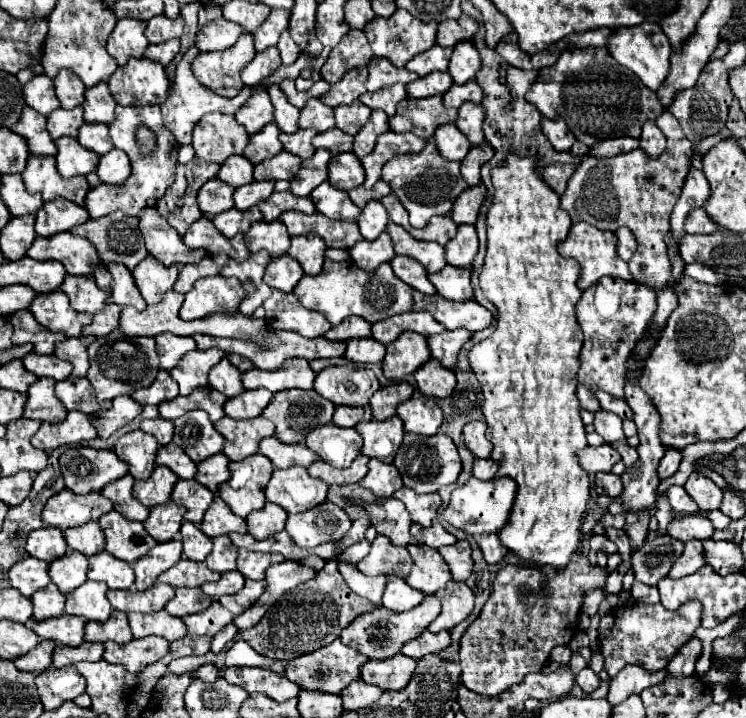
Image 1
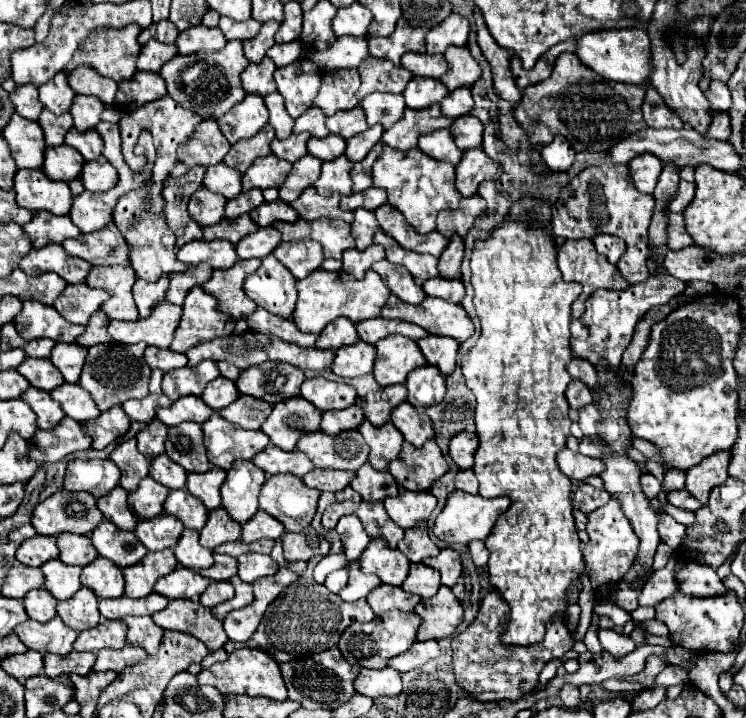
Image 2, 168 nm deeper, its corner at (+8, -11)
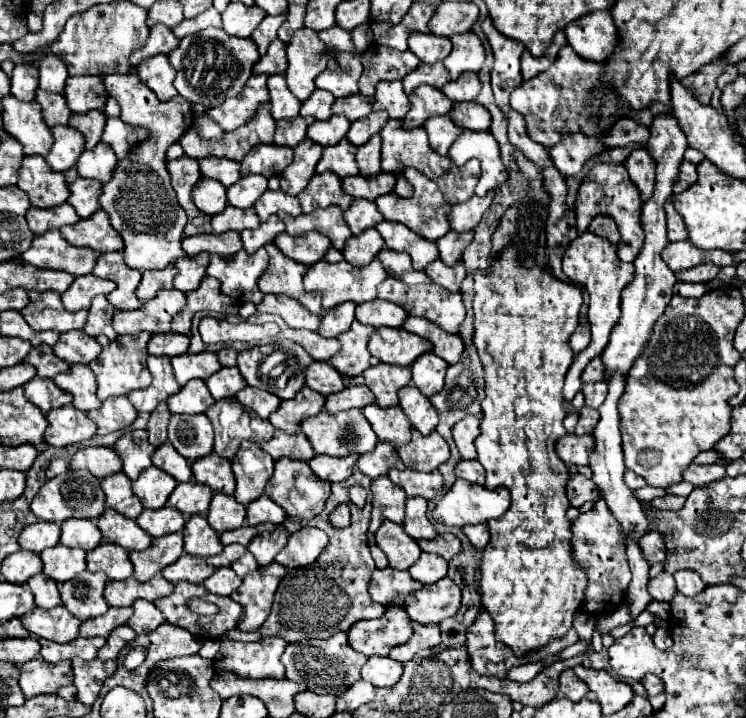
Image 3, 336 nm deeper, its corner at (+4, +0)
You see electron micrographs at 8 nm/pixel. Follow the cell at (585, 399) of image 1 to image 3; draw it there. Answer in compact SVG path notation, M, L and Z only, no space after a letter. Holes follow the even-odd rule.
M595 357L583 371L581 375L581 383L587 385L587 383L597 383L597 381L603 381L603 363L601 363L601 357Z

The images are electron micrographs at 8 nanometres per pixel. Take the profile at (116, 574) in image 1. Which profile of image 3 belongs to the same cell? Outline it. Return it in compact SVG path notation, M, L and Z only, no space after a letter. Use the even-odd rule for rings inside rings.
M101 543L97 549L87 553L87 569L103 571L113 581L129 579L133 575L133 565L127 557L127 551L111 543Z

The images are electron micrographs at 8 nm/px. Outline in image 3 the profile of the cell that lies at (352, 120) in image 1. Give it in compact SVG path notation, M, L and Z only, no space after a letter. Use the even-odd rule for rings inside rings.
M351 95L351 97L337 99L333 103L333 113L341 113L341 115L345 115L353 123L357 119L367 117L371 113L371 105L373 105L373 97Z

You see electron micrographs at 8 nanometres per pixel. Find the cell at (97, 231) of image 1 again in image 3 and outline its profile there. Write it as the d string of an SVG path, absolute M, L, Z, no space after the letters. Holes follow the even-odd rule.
M103 209L95 211L89 219L81 219L75 225L65 225L61 233L75 247L89 247L99 253L123 249L123 239L119 233L115 233L115 229L111 229L111 221Z

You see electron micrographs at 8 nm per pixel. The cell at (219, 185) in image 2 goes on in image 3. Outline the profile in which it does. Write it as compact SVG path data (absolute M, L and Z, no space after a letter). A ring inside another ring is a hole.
M207 157L199 161L201 165L201 173L205 177L217 179L221 181L225 187L233 185L235 181L239 181L241 173L239 173L239 163L231 161L231 159L215 159L215 157Z

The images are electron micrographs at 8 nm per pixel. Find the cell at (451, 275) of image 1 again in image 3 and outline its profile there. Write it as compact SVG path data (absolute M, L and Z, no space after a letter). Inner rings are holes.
M439 259L433 261L431 265L427 265L425 273L427 273L427 277L433 283L445 287L447 291L459 291L461 289L461 281L465 279L465 267L461 263L457 263L453 267L447 267Z

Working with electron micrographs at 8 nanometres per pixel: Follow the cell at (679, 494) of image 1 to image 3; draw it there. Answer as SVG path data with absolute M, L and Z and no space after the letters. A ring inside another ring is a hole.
M691 463L691 465L683 471L683 481L691 483L693 487L709 485L711 481L723 477L721 473L725 475L725 467L723 467L723 465L717 465L717 463L713 463L713 465L695 465L695 463Z

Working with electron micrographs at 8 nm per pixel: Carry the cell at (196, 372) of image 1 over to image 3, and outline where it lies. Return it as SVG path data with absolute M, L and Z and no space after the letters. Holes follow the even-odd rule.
M203 351L203 353L197 353L197 355L191 355L191 353L185 353L185 355L179 355L175 359L171 359L173 363L173 373L175 373L175 379L177 383L183 387L189 379L207 379L211 377L215 371L221 369L219 361L217 361L217 355L211 353L211 351Z

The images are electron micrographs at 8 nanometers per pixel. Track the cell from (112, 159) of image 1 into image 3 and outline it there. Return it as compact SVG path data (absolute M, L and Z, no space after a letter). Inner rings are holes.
M99 143L91 151L81 153L77 161L77 171L85 179L97 179L101 183L107 183L111 179L115 165L117 165L117 157L111 145Z

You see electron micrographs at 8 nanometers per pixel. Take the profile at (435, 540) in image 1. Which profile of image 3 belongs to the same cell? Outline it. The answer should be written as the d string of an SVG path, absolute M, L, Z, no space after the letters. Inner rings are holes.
M423 497L407 499L405 525L403 527L405 527L405 533L411 535L411 539L415 539L415 541L437 537L433 523L427 519L427 501Z

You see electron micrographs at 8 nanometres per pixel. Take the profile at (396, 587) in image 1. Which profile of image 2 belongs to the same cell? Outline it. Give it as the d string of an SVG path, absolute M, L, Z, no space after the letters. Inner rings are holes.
M381 584L379 588L371 590L367 596L367 602L377 616L383 612L389 612L389 610L395 610L395 608L411 612L419 600L421 600L419 596L411 596L411 594L403 592L401 588L391 588L387 584Z

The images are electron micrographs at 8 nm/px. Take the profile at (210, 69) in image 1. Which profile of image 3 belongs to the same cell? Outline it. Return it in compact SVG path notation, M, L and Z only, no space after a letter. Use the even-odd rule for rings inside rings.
M213 27L201 31L199 35L181 39L179 47L169 53L169 61L177 71L177 93L191 103L203 105L205 109L219 107L227 97L237 97L251 77L251 67L257 59L259 53L251 39L231 37L223 29Z

